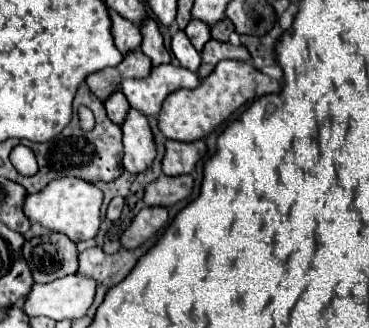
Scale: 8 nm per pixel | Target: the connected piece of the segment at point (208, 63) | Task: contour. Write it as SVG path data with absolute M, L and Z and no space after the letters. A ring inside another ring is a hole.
M209 40L207 46L203 48L201 52L201 58L203 58L203 66L199 68L199 76L201 78L207 78L215 66L221 62L221 60L243 60L243 62L249 62L251 60L251 54L249 50L241 44L241 46L233 46L231 42L219 42L219 40Z

